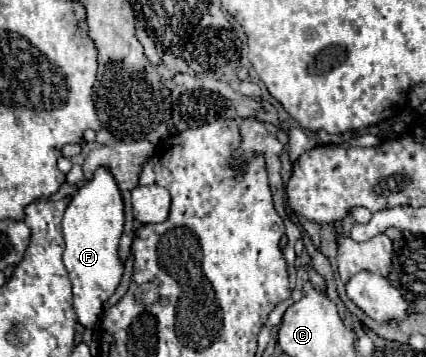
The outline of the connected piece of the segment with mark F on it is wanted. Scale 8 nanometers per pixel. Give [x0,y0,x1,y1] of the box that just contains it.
[63,168,125,328]

